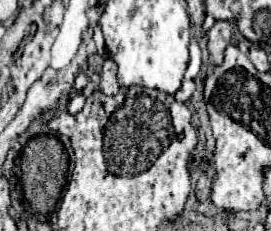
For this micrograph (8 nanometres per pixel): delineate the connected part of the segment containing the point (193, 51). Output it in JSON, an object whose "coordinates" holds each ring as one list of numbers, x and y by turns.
{"coordinates":[[192,37,190,41,190,61,188,61,188,69,184,73,186,79,194,79,200,71,200,63,202,63,202,57,200,57,200,47,198,47,198,41]]}

